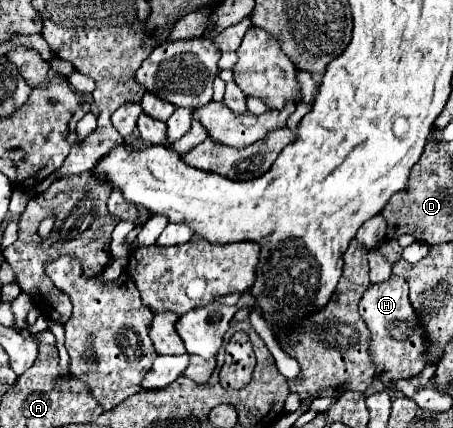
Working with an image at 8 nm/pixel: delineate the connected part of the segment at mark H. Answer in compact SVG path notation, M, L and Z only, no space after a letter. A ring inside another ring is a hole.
M392 275L388 281L372 285L360 301L360 315L370 329L370 357L376 365L376 377L384 385L394 387L398 379L414 377L426 367L424 331L408 301L408 283L402 277Z

